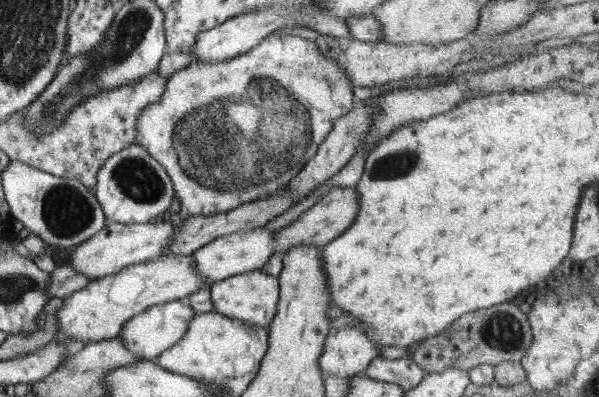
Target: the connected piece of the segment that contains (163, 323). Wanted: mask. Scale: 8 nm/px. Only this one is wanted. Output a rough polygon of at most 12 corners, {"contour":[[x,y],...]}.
{"contour":[[188,300],[155,304],[121,327],[141,360],[155,360],[186,335]]}

